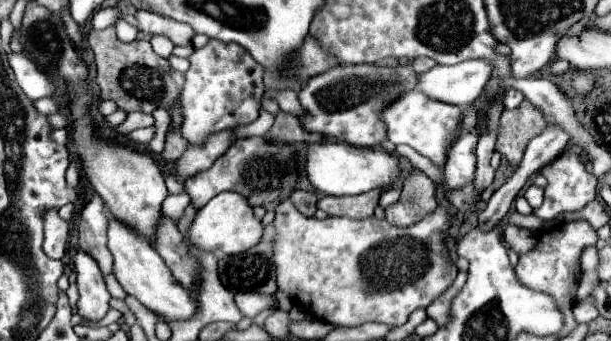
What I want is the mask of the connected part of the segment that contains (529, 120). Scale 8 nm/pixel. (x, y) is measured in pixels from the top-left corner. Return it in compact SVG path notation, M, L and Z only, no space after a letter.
M527 100L515 110L505 110L499 124L499 140L497 140L497 152L501 152L507 162L517 168L525 146L531 138L539 136L547 128L545 118L541 112Z

